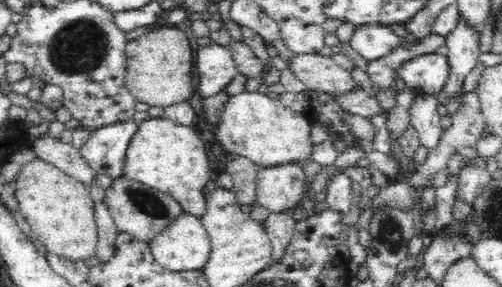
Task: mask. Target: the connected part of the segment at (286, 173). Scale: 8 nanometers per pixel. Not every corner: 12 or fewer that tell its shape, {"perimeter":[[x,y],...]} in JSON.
{"perimeter":[[297,163],[259,168],[255,204],[270,214],[302,206]]}

